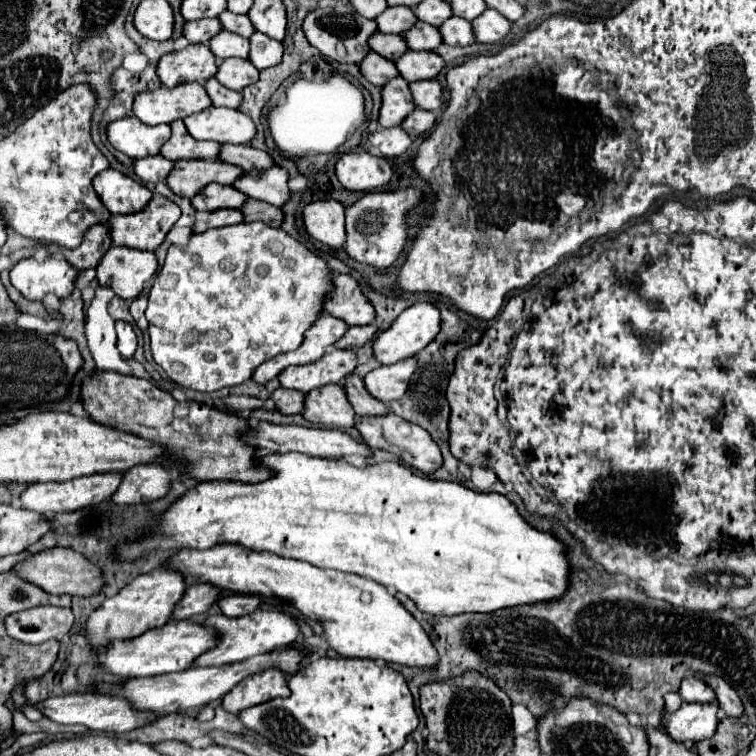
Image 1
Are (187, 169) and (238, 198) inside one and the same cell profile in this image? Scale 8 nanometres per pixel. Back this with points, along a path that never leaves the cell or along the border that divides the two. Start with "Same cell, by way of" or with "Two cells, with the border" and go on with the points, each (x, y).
Two cells, with the border (191, 199), (209, 184), (233, 185)

